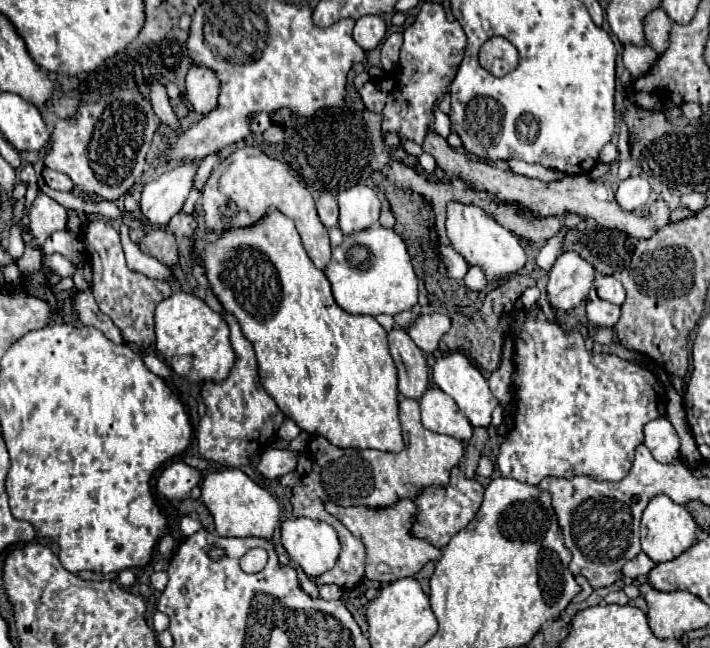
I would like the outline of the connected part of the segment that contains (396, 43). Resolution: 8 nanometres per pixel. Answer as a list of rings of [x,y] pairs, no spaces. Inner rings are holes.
[[[395,32],[381,46],[381,64],[383,64],[383,70],[389,72],[389,74],[399,64],[399,48],[401,48],[401,42],[403,42],[403,36],[399,32]]]

